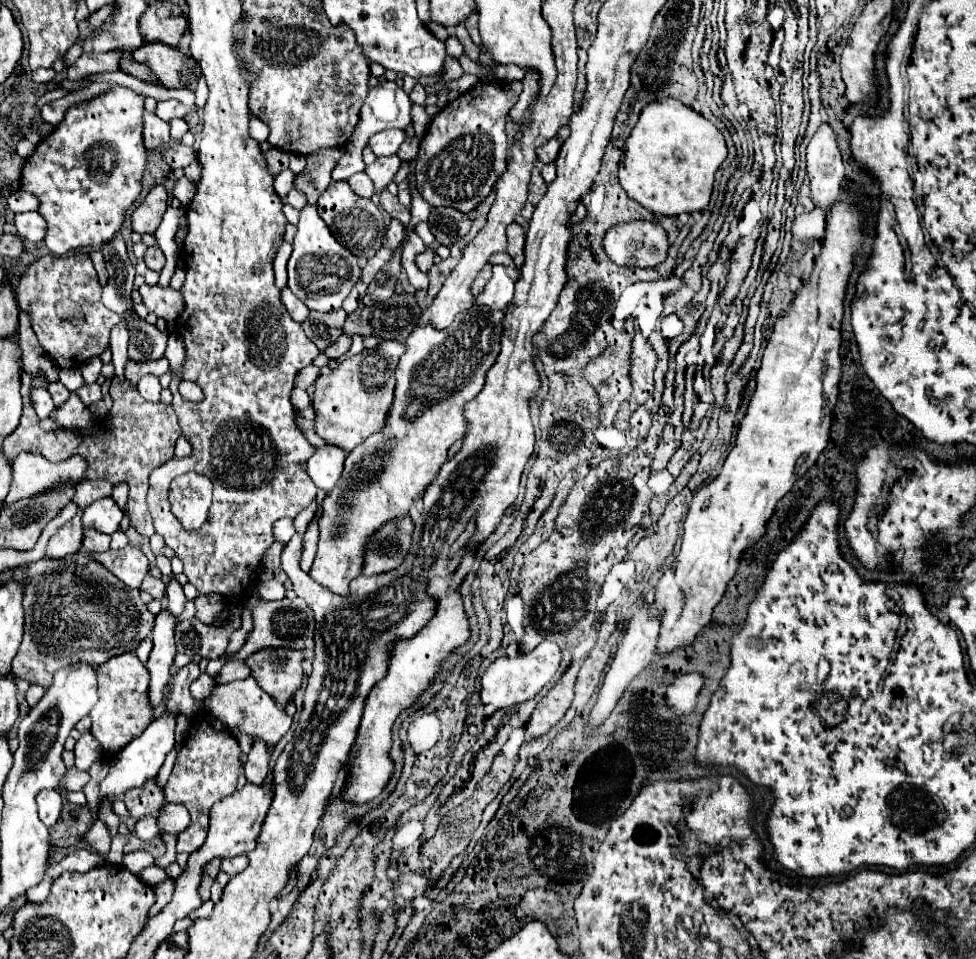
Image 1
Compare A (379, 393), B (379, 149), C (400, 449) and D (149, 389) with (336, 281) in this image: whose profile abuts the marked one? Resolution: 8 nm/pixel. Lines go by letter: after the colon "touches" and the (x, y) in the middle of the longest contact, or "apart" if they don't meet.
A: apart
B: apart
C: apart
D: apart

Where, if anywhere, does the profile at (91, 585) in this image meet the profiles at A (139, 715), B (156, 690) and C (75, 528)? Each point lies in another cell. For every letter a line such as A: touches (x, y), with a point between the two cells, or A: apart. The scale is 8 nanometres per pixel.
A: touches (114, 656)
B: touches (153, 625)
C: touches (62, 558)

